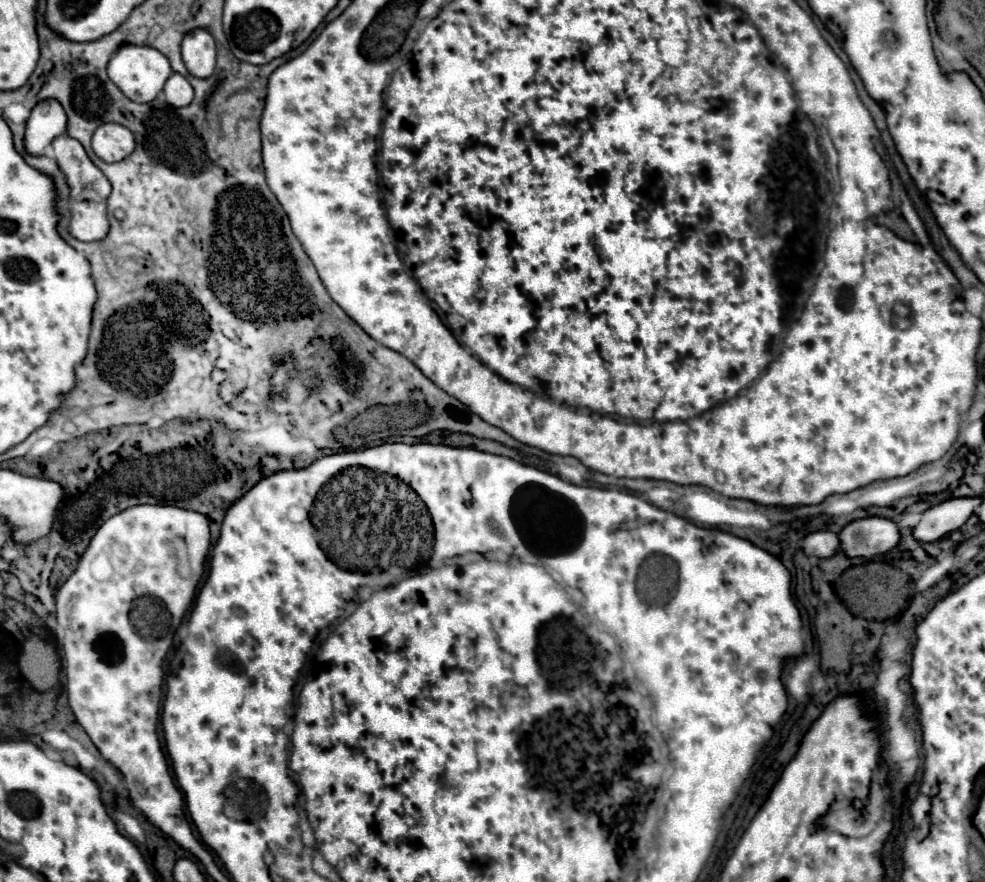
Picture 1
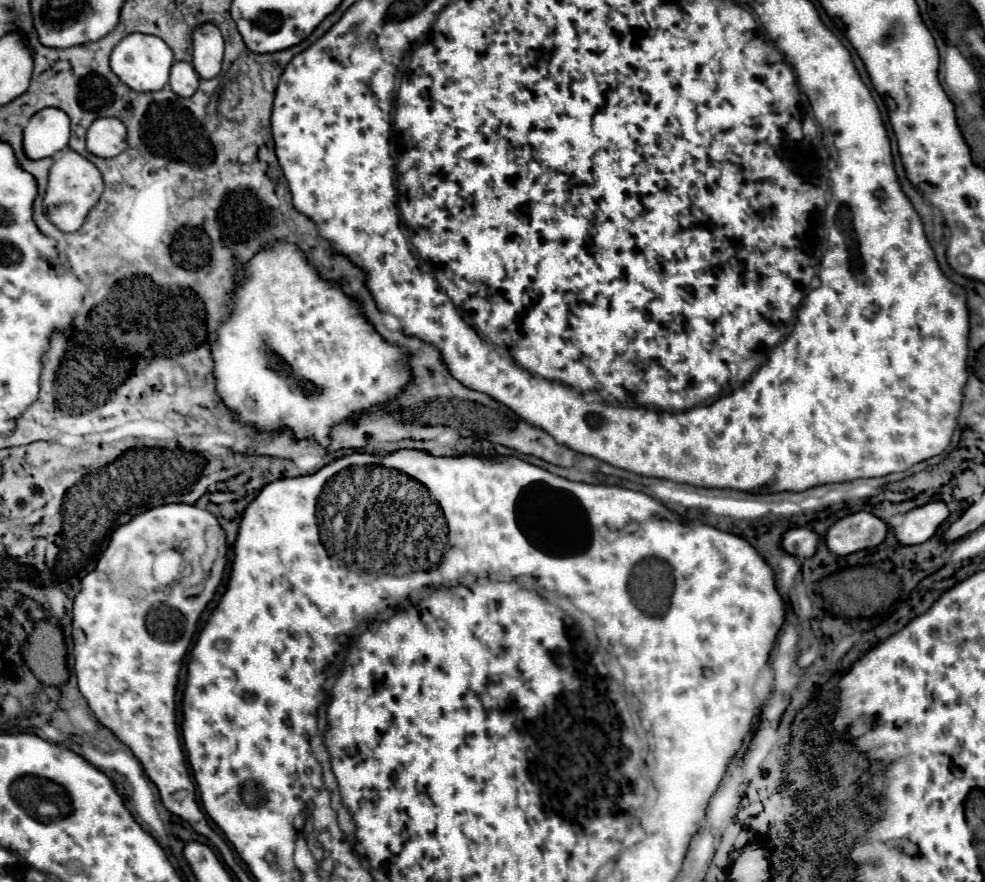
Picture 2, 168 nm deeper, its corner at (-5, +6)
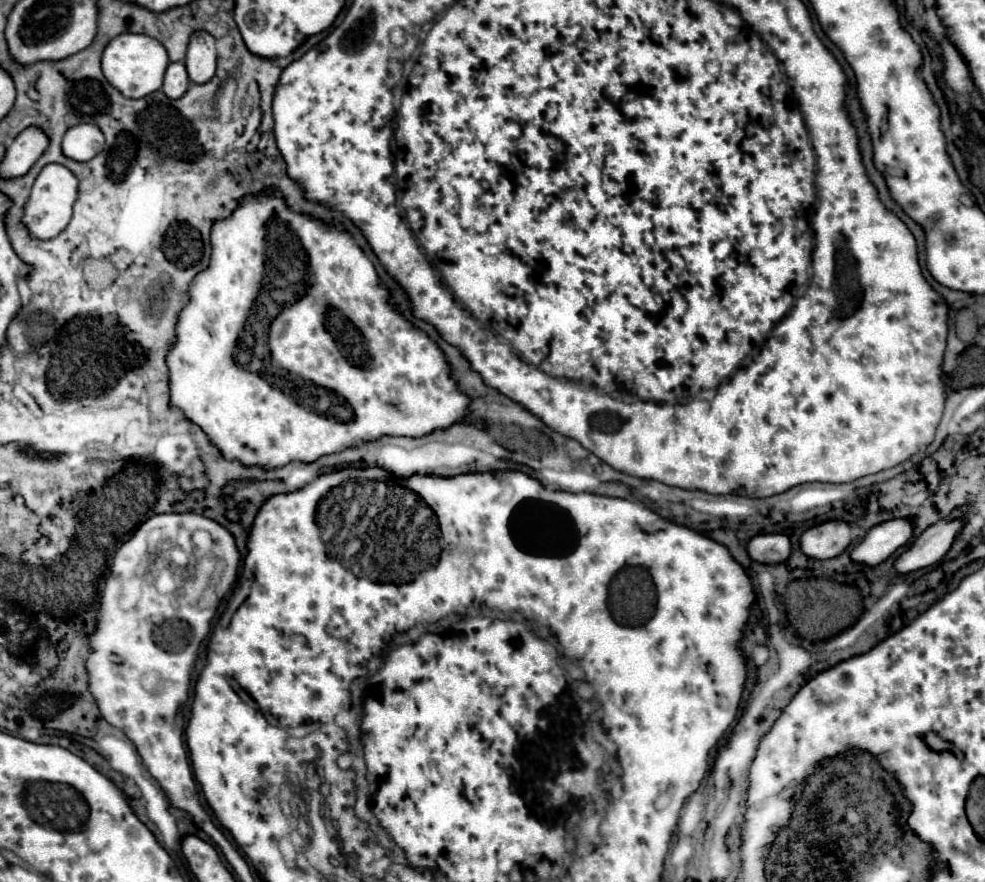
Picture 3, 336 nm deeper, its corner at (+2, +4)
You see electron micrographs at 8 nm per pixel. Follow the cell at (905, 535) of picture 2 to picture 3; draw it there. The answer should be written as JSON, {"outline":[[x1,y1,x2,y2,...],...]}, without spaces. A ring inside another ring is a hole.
{"outline":[[888,520,868,530,866,538,856,544,850,552,850,560,854,564,878,566,886,558,890,558,898,548,902,548,912,536,910,520]]}

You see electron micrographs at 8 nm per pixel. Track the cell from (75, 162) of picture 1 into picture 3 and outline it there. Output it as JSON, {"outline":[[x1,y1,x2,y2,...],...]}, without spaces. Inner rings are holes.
{"outline":[[48,164,46,168,42,168,42,172,38,174,30,190,30,196,24,204,24,214,22,214,22,224,26,226,30,238,50,240,58,236,70,222,72,206,76,198,78,198,78,178,68,168,62,168,60,164]]}

